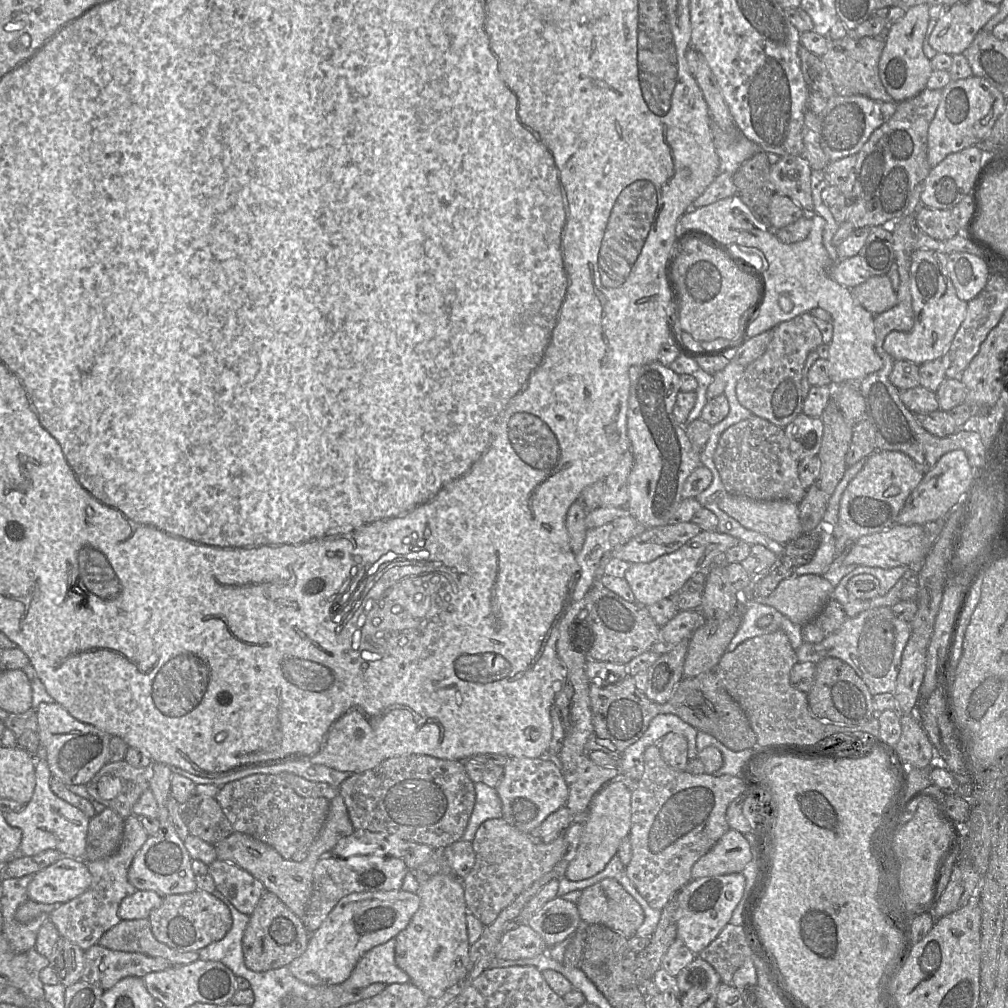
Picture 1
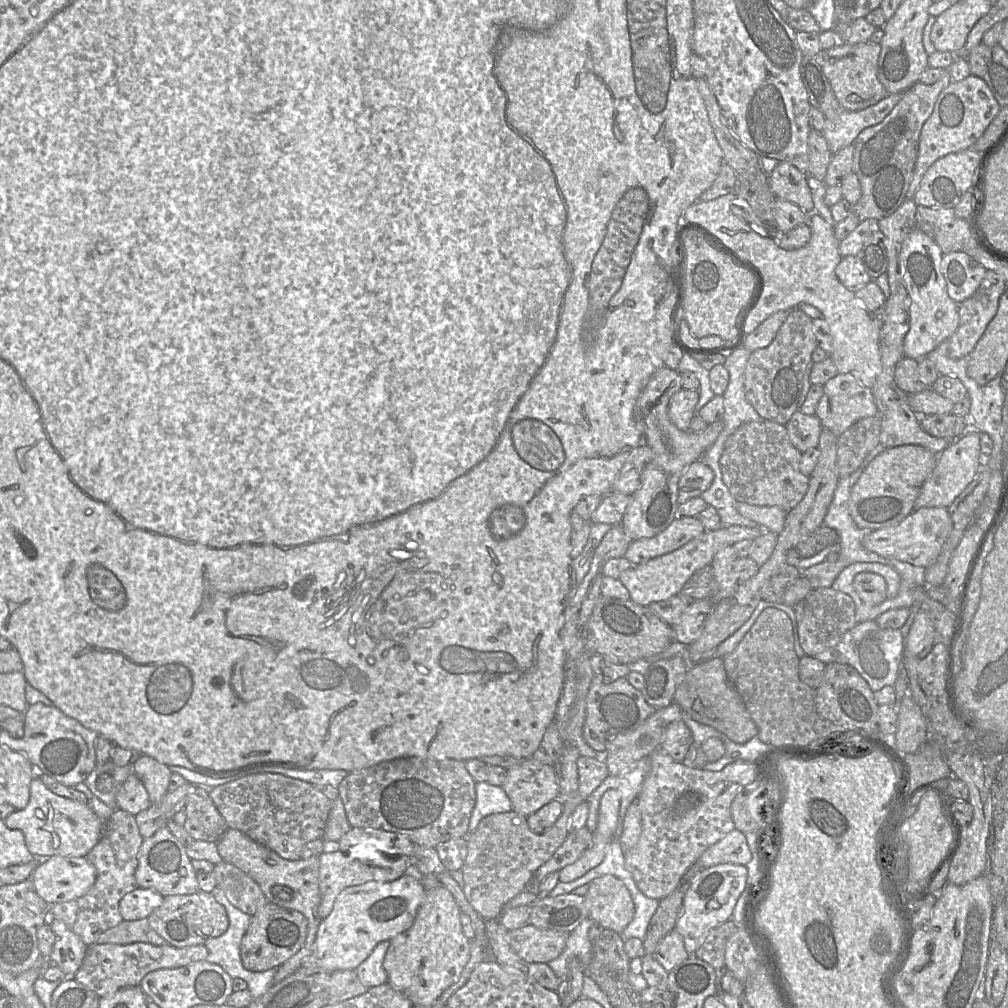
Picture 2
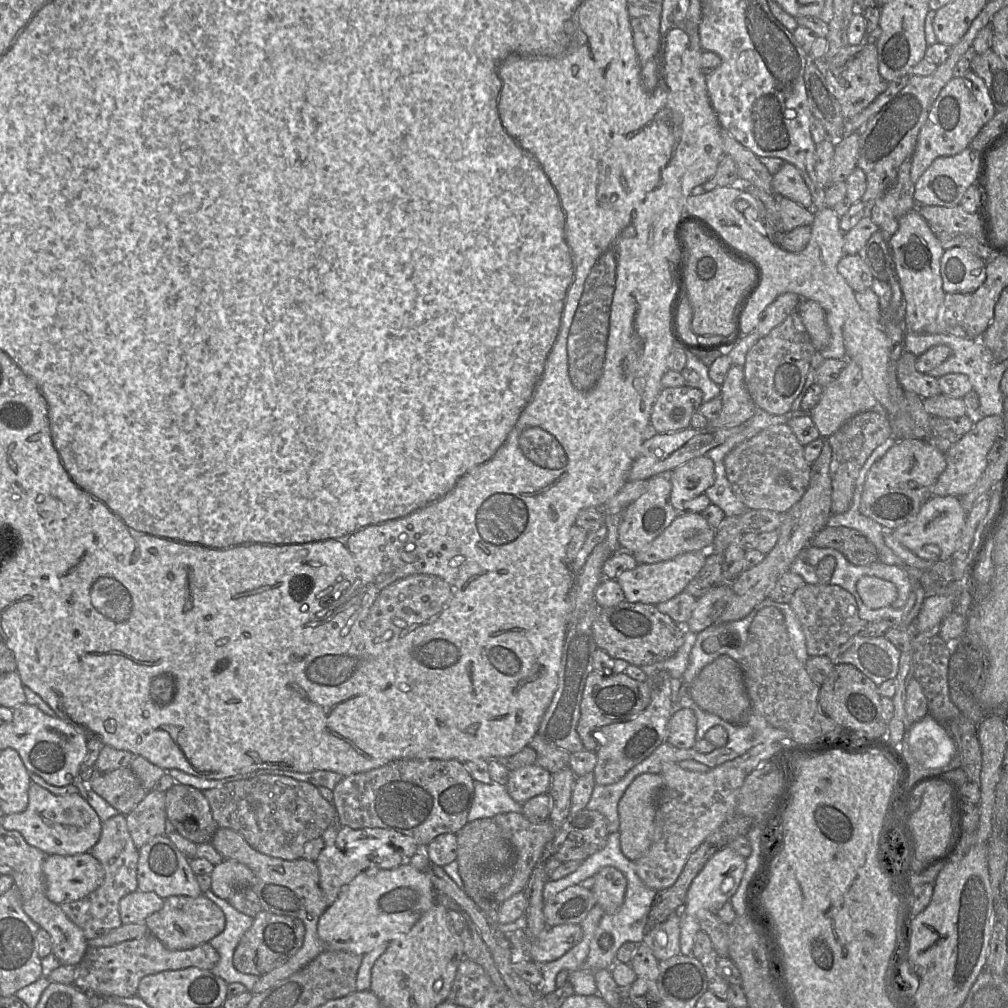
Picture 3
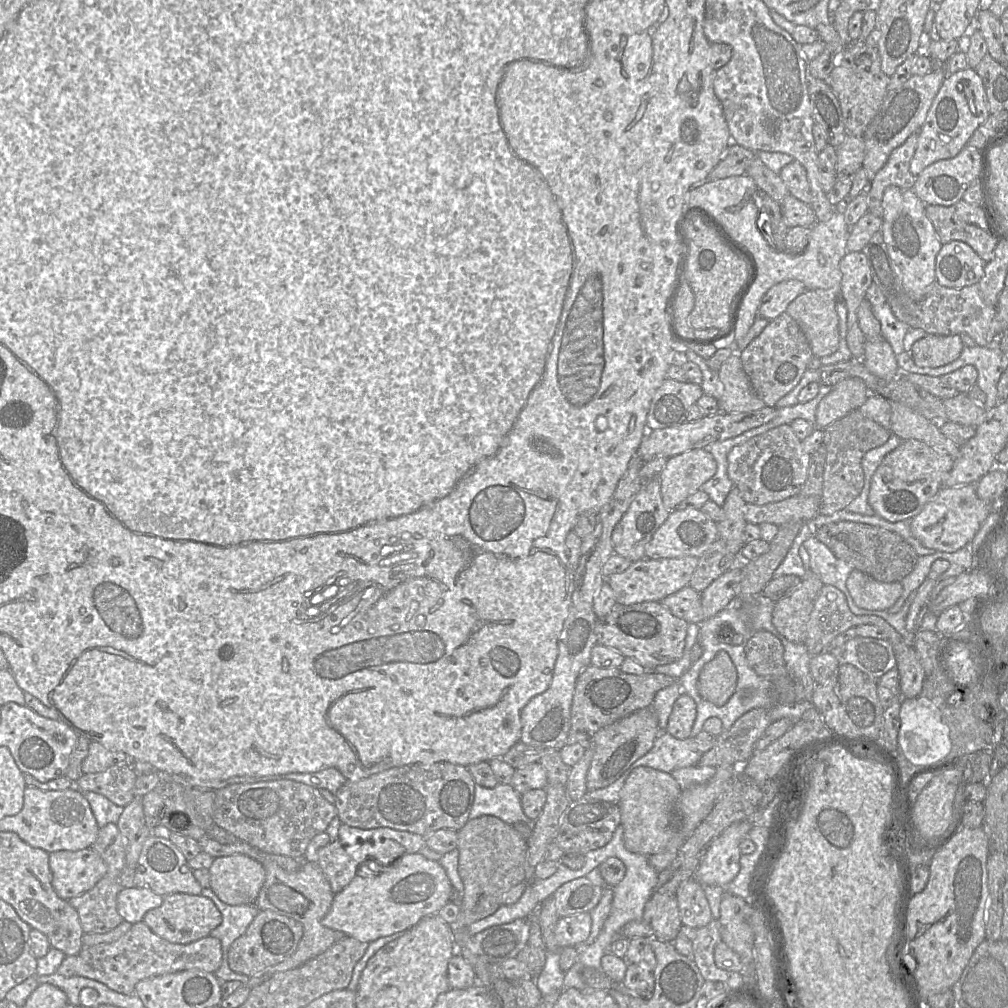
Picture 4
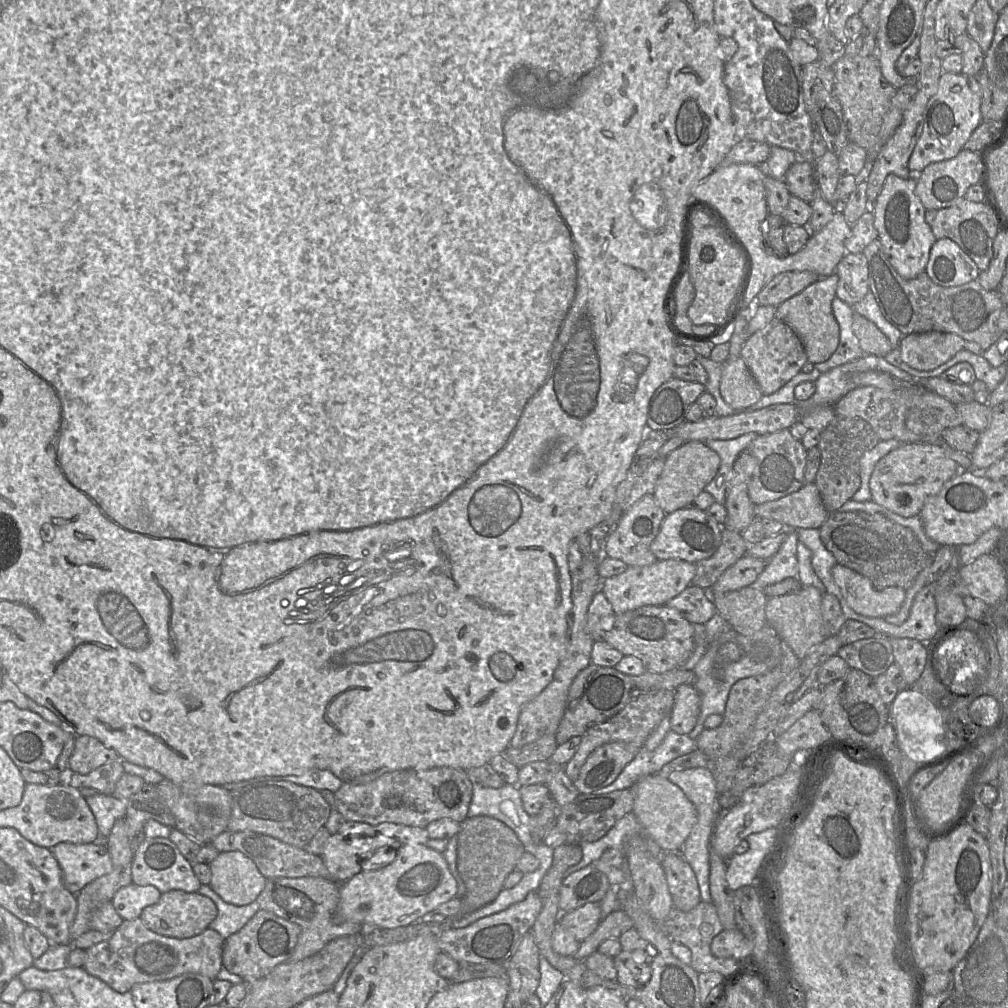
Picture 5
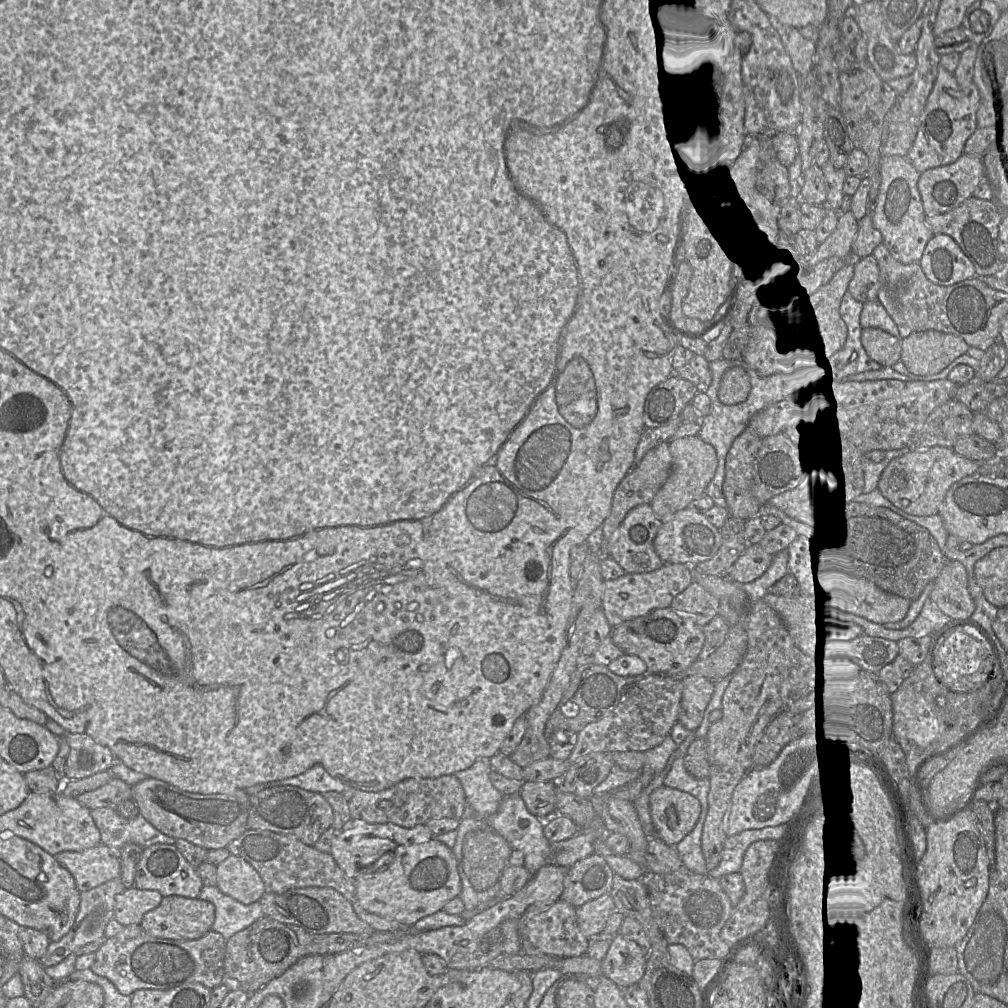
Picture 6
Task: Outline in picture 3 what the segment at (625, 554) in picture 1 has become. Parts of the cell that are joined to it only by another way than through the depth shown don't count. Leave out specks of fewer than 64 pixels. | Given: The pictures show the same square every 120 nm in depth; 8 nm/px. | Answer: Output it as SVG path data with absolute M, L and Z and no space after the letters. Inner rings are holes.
M701 513L678 515L658 537L633 555L642 564L669 560L691 551L708 551L715 532Z

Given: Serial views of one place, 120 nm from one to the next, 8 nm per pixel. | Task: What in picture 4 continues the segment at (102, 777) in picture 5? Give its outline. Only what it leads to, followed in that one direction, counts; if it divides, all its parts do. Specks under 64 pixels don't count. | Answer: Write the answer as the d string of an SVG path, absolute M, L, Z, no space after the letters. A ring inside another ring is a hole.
M114 765L102 772L82 775L74 786L82 792L95 792L118 806L125 807L135 798L138 773L133 765Z

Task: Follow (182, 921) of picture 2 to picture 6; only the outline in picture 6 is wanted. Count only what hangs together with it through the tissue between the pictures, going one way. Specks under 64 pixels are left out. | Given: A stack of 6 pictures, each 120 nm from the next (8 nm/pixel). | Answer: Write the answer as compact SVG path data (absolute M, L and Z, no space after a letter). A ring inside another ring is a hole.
M166 896L158 907L147 912L140 925L151 936L186 941L212 930L215 906L200 898Z

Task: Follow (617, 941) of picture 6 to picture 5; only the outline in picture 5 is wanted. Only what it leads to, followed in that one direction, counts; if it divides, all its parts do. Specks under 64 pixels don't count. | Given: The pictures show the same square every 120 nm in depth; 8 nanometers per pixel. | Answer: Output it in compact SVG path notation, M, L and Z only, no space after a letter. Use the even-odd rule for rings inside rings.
M622 950L614 957L614 964L617 970L616 981L620 985L641 988L651 978L650 964L629 951Z

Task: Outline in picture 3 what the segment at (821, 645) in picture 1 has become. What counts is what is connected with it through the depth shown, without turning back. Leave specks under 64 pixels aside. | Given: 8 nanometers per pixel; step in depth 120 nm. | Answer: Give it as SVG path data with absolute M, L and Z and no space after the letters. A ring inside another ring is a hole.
M857 633L827 656L834 665L853 664L879 686L896 678L900 654L901 651L884 636L869 637Z

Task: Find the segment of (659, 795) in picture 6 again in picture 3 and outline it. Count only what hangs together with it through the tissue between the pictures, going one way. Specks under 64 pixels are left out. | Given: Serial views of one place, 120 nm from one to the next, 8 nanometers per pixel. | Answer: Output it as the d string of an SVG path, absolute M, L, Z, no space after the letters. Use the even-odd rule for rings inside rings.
M646 773L636 777L618 803L620 843L623 854L632 861L643 857L654 840L654 820L657 798L663 787L663 777Z

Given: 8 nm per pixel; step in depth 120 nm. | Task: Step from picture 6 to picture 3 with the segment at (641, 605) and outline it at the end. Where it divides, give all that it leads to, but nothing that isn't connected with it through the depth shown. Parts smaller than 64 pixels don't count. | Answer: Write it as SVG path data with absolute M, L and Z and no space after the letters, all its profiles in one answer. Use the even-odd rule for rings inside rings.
M705 550L686 552L669 560L638 564L635 568L622 572L616 580L623 589L625 600L656 605L683 592L702 569L706 558L707 551Z

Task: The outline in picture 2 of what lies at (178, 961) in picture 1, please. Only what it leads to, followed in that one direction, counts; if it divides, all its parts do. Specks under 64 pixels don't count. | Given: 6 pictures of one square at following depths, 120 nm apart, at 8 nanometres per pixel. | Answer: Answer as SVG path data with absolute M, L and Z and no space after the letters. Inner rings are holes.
M148 919L123 920L117 926L100 934L95 940L95 944L126 945L136 942L149 943L156 946L166 944L166 941L151 928Z

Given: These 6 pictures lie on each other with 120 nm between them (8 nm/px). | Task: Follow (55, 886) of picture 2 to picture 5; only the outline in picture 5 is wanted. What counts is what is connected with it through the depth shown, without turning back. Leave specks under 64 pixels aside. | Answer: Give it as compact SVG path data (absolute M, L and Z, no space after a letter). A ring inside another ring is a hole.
M60 843L50 850L63 871L65 888L73 894L113 869L106 843Z

